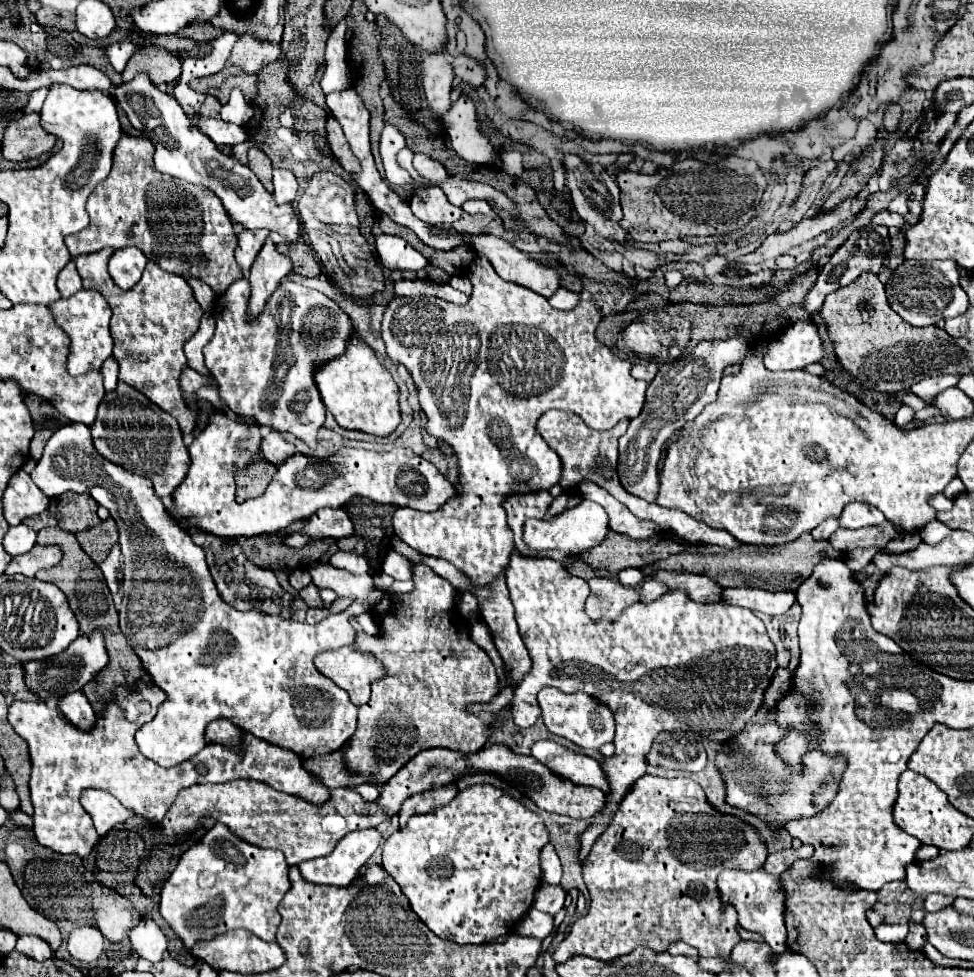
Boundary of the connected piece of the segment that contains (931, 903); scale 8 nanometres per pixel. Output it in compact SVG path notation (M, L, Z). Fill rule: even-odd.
M939 893L930 894L925 899L925 907L921 909L921 913L929 913L929 911L939 911L947 906L950 906L954 901L954 898L951 896L945 896Z

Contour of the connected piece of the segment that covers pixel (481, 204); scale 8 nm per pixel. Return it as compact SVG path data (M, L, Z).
M467 199L463 205L463 211L467 211L467 213L471 213L471 215L475 215L475 213L485 213L485 215L491 215L497 223L501 223L501 219L491 211L491 207L489 207L489 203L485 201L485 199Z

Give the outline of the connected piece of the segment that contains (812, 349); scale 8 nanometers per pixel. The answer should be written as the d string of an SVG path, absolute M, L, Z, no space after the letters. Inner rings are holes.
M801 319L773 339L765 355L765 367L769 371L803 369L821 357L823 341L817 333L817 325L811 319Z

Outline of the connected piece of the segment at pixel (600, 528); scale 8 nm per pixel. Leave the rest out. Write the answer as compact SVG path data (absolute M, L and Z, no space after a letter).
M583 501L581 505L563 511L561 515L549 519L549 521L537 521L537 519L529 519L529 523L525 523L525 543L531 549L563 549L563 551L589 551L591 547L599 545L605 535L609 533L609 517L607 513L593 501Z

